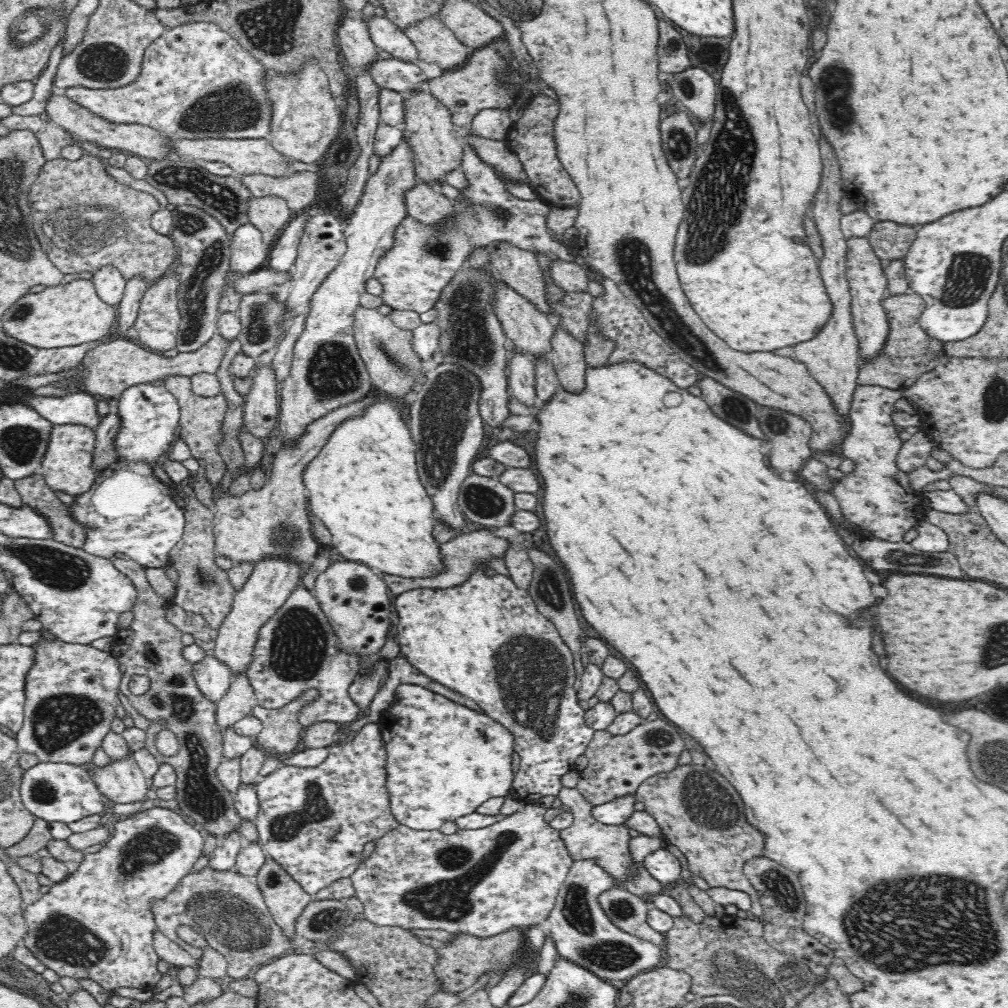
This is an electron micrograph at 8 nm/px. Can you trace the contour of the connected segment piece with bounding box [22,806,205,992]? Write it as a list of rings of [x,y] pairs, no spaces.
[[[154,806],[145,811],[138,811],[131,816],[122,817],[114,824],[114,836],[99,852],[86,853],[83,861],[79,864],[77,872],[70,874],[66,880],[58,884],[52,885],[47,894],[43,894],[34,904],[24,905],[23,915],[25,923],[28,925],[27,934],[22,938],[24,945],[38,960],[42,961],[48,969],[53,970],[61,978],[69,976],[76,980],[86,978],[97,982],[102,988],[108,992],[114,991],[116,988],[152,988],[157,982],[160,982],[161,974],[156,969],[160,957],[156,954],[153,947],[152,934],[157,928],[150,904],[156,898],[164,898],[168,892],[172,892],[176,888],[176,884],[192,872],[192,866],[196,864],[196,860],[200,858],[202,848],[205,845],[205,838],[193,824],[188,823],[182,815],[172,809],[166,807]]]

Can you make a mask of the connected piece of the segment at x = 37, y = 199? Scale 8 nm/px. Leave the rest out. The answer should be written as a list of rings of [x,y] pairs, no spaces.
[[[85,153],[79,160],[60,158],[47,161],[38,172],[28,196],[35,234],[49,259],[65,275],[81,272],[94,274],[104,265],[114,265],[126,282],[134,277],[142,277],[152,285],[170,272],[168,270],[174,264],[178,249],[174,248],[170,236],[164,236],[151,227],[151,217],[161,209],[156,198],[118,183],[106,173],[104,165],[105,161]]]

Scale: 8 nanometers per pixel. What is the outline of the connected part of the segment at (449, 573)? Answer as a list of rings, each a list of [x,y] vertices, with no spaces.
[[[489,528],[464,533],[439,546],[444,567],[438,575],[426,579],[401,578],[385,573],[381,574],[381,576],[384,579],[384,583],[388,586],[392,598],[400,596],[400,594],[406,593],[407,591],[420,588],[450,589],[462,585],[465,580],[469,578],[469,575],[475,572],[475,569],[481,562],[489,562],[494,556],[503,558],[505,556],[504,552],[508,550],[508,546],[513,542],[514,540],[511,539],[505,540],[502,538],[502,535],[498,537],[497,531]]]

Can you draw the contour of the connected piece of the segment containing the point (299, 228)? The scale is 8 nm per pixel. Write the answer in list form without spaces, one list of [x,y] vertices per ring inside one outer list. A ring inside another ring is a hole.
[[[295,216],[269,248],[269,268],[288,273],[297,257],[298,244],[304,234],[305,216]]]

